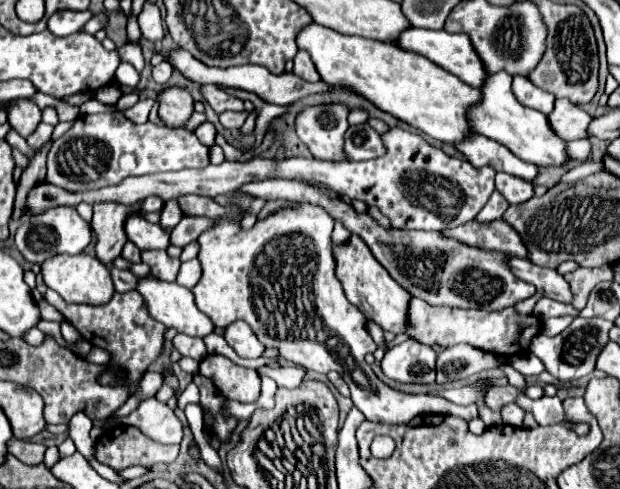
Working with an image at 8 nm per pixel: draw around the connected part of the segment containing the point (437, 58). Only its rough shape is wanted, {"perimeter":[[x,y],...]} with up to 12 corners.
{"perimeter":[[410,27],[398,47],[424,55],[460,81],[488,79],[462,33]]}

